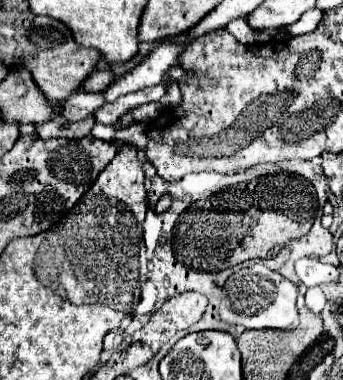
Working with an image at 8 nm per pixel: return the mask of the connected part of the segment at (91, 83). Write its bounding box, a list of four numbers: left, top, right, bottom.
[81,71,111,93]

